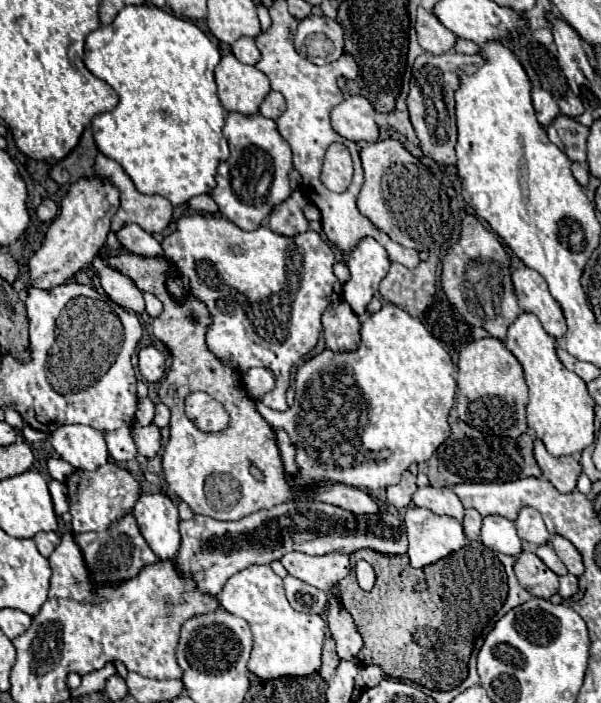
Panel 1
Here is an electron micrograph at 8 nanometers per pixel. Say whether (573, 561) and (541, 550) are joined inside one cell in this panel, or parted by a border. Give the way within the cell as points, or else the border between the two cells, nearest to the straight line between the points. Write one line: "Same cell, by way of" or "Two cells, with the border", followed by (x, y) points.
Two cells, with the border (549, 543), (552, 544), (554, 551), (558, 554), (559, 560), (563, 561), (563, 564), (566, 565), (567, 570), (569, 572)

